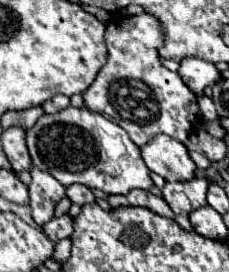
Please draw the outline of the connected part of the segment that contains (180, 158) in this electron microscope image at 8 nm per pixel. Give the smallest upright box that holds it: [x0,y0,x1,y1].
[141,134,197,182]

